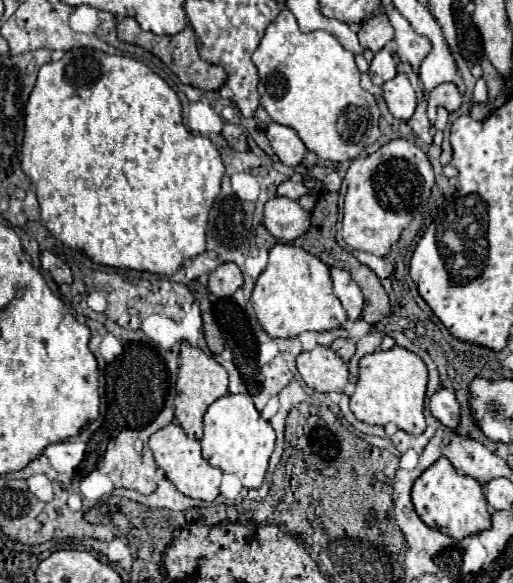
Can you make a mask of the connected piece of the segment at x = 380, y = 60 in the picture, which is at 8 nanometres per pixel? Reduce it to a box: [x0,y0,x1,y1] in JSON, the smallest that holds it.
[370,50,396,86]

